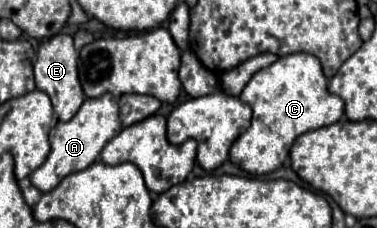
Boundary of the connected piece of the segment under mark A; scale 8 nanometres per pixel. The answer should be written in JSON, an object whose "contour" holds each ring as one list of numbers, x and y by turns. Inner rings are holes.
{"contour":[[106,93,106,95,96,97,96,99,86,99,82,103,82,107,78,109,78,113,70,121,58,121,56,127,50,131,52,151,50,151,48,159,44,161,44,165,40,165,30,175,32,185,40,193,52,191,66,175,82,171,88,165,92,165,98,159,104,145,110,139,114,139,120,131,122,131,122,123,118,119,118,103,116,103,116,97,112,93]]}

